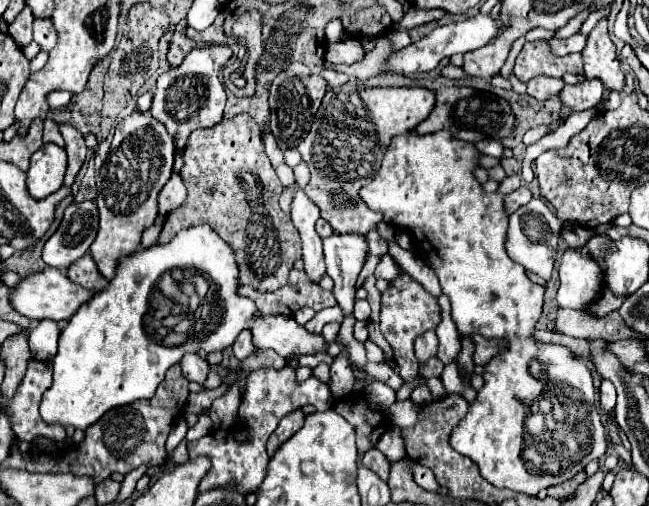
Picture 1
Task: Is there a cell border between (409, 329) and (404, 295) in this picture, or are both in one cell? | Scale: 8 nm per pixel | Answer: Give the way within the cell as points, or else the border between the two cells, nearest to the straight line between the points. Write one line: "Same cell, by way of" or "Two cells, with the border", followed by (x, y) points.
Same cell, by way of (411, 321)

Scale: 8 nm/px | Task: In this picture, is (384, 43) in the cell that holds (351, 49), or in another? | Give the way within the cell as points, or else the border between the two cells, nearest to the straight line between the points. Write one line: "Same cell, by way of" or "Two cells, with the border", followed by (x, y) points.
Two cells, with the border (325, 61), (333, 62), (334, 64), (351, 65), (355, 62), (360, 62), (364, 60), (364, 58), (366, 58), (366, 55), (368, 54), (368, 51)

